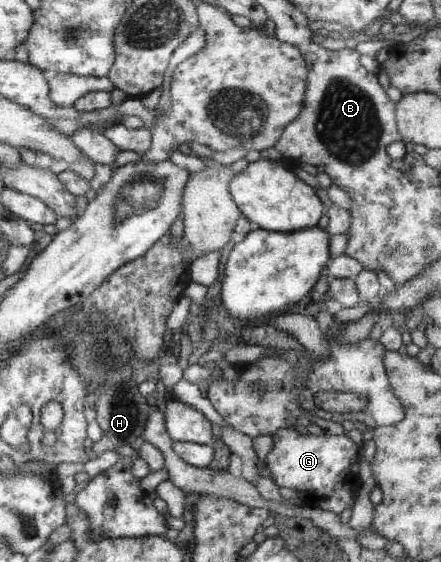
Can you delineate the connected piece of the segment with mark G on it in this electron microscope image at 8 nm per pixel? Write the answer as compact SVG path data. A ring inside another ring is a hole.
M294 427L278 429L272 435L273 448L268 452L265 459L265 466L272 471L272 479L279 486L292 488L309 502L326 500L326 510L342 514L346 508L354 504L354 494L359 492L362 484L356 484L360 462L360 445L354 444L348 435L314 435L312 433L301 434Z

